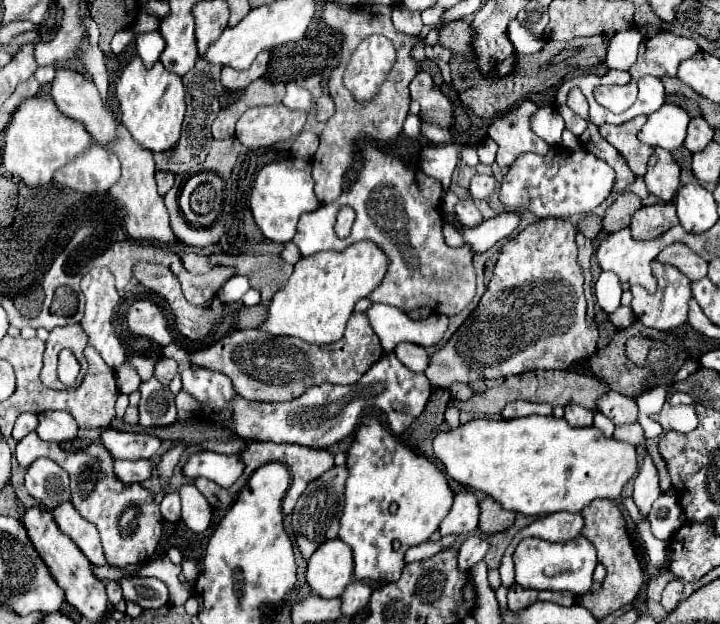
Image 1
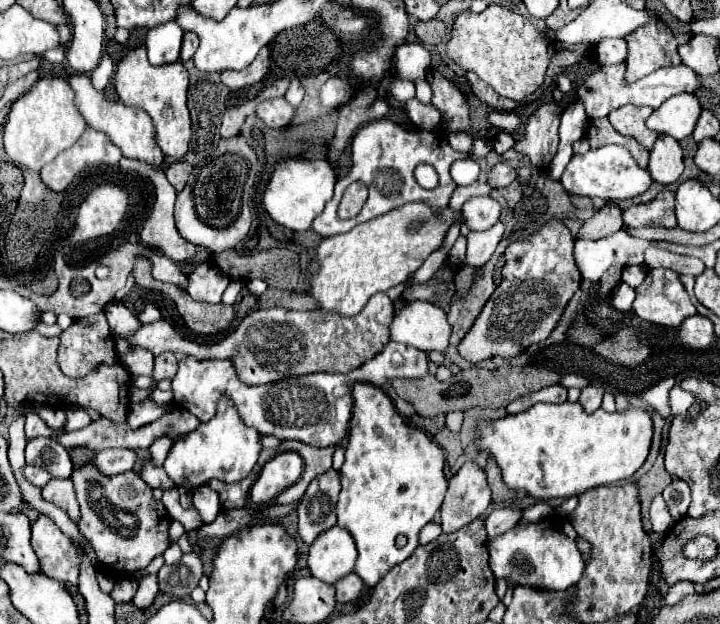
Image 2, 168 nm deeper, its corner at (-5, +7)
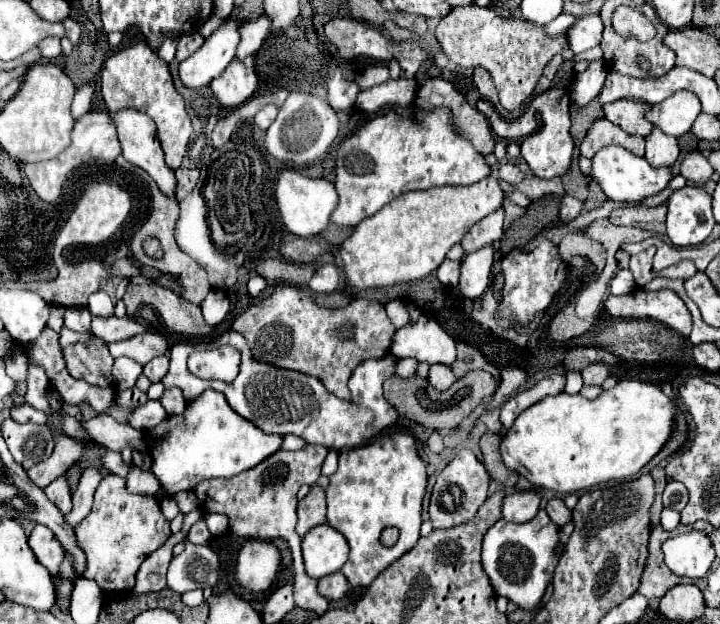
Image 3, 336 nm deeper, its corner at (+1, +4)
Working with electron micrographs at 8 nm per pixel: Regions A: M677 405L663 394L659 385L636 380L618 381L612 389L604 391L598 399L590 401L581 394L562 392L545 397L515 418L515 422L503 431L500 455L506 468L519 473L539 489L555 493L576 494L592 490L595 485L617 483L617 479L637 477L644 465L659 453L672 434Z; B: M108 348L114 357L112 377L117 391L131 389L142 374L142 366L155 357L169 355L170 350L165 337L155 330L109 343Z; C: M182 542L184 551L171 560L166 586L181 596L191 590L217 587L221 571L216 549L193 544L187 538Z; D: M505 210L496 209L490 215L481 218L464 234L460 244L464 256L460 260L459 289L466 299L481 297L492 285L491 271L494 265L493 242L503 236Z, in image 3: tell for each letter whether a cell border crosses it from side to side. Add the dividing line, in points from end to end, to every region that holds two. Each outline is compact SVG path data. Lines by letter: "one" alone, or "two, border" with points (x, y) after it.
A: one
B: two, border (114, 358), (126, 356), (142, 365)
C: one
D: two, border (492, 244), (481, 245), (475, 250), (464, 254)

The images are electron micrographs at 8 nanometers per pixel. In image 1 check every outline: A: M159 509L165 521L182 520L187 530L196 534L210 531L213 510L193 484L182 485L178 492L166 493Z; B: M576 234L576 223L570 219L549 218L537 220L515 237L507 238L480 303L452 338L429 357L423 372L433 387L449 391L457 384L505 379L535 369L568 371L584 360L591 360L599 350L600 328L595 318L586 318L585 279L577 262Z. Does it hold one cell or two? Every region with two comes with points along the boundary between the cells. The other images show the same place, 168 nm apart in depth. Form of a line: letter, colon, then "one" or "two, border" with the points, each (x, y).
A: two, border (178, 492), (180, 506), (181, 519)
B: one

